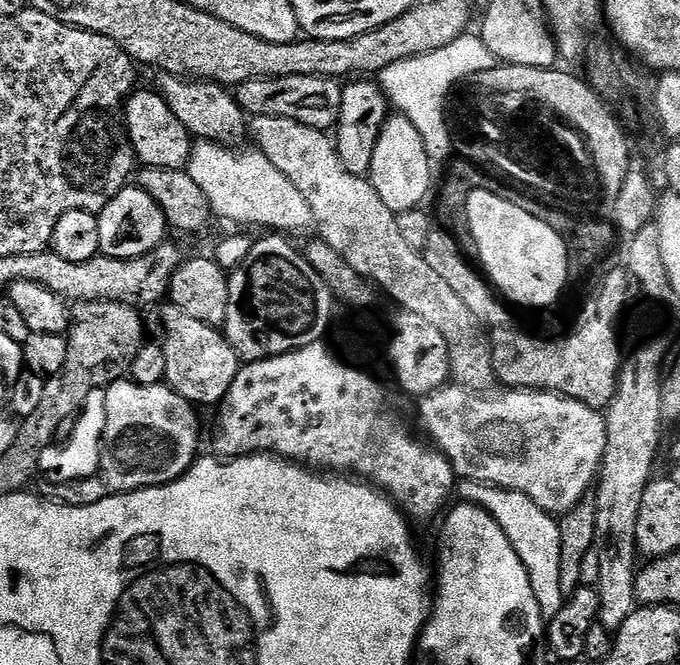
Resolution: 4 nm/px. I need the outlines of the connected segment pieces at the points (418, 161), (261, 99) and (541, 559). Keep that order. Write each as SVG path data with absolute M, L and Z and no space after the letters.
M396 114L380 129L380 140L372 145L372 170L370 179L374 190L397 214L413 212L421 207L432 188L434 165L428 159L422 134L404 116Z
M287 76L281 80L247 80L235 89L234 95L245 113L253 117L279 116L281 120L297 120L319 132L337 127L342 98L337 81L319 76Z
M476 486L473 489L472 496L477 501L472 500L495 520L526 568L526 574L530 574L530 586L534 586L534 598L541 616L556 616L566 601L562 590L562 538L557 517L539 508L521 492L507 492L504 488L491 486Z

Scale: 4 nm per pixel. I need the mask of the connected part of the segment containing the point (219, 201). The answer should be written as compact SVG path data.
M201 140L199 142L193 143L192 153L190 154L190 158L188 159L186 165L186 171L190 178L194 178L194 182L198 182L198 190L202 190L202 194L206 194L206 198L208 199L208 205L212 207L213 213L217 217L221 216L224 220L233 220L236 224L253 224L256 228L268 228L264 230L271 230L276 234L289 234L288 232L304 232L308 227L312 224L312 208L313 205L309 200L304 197L299 191L298 186L294 186L294 182L290 182L290 178L286 178L285 176L280 175L280 171L276 169L276 167L268 161L268 159L262 155L259 150L250 152L244 152L239 156L239 151L231 150L229 147L221 146L211 140Z

